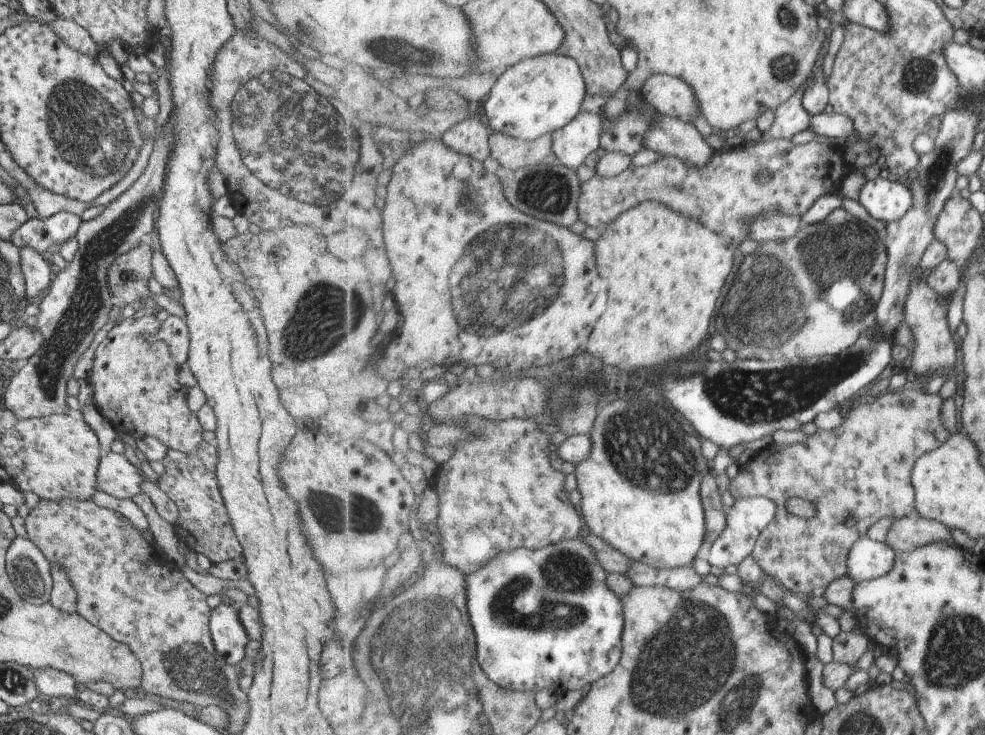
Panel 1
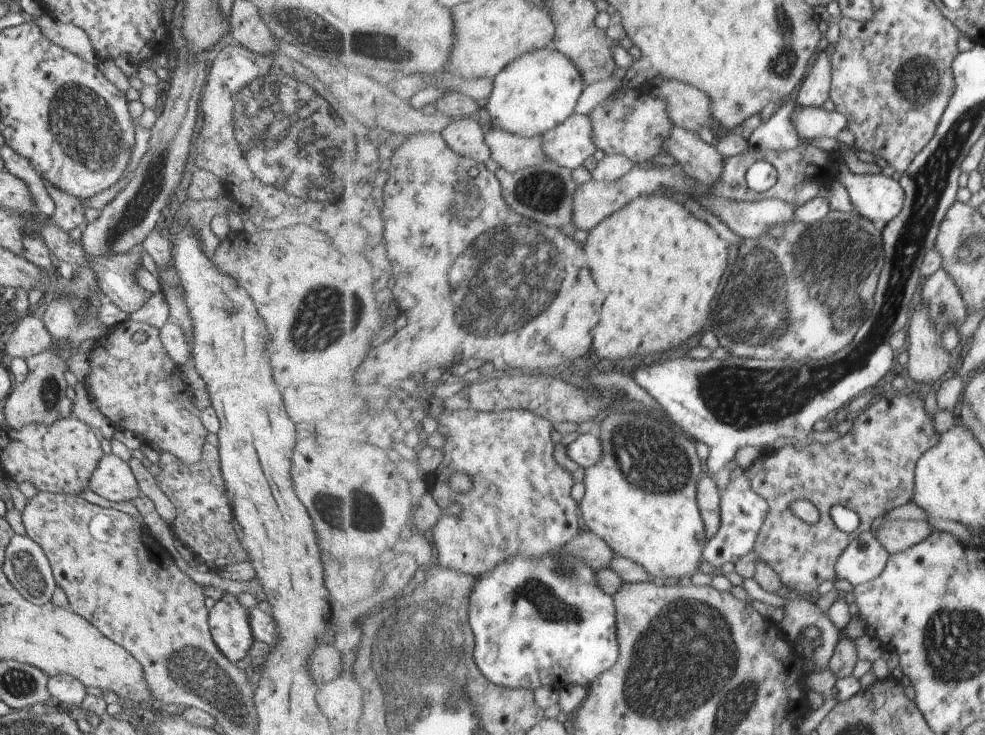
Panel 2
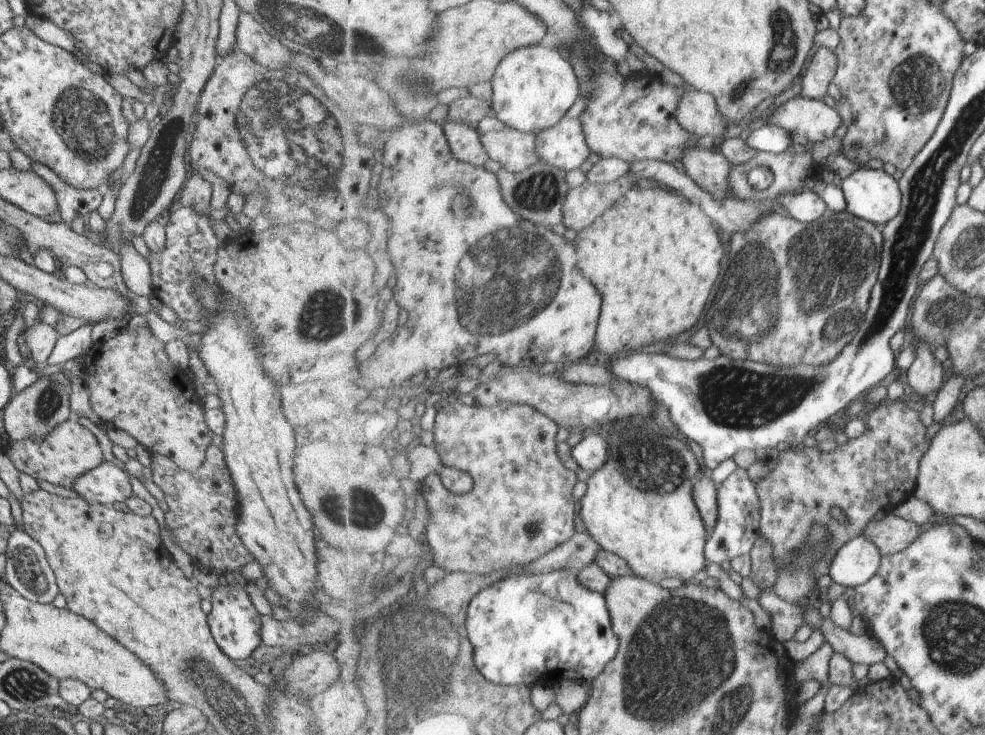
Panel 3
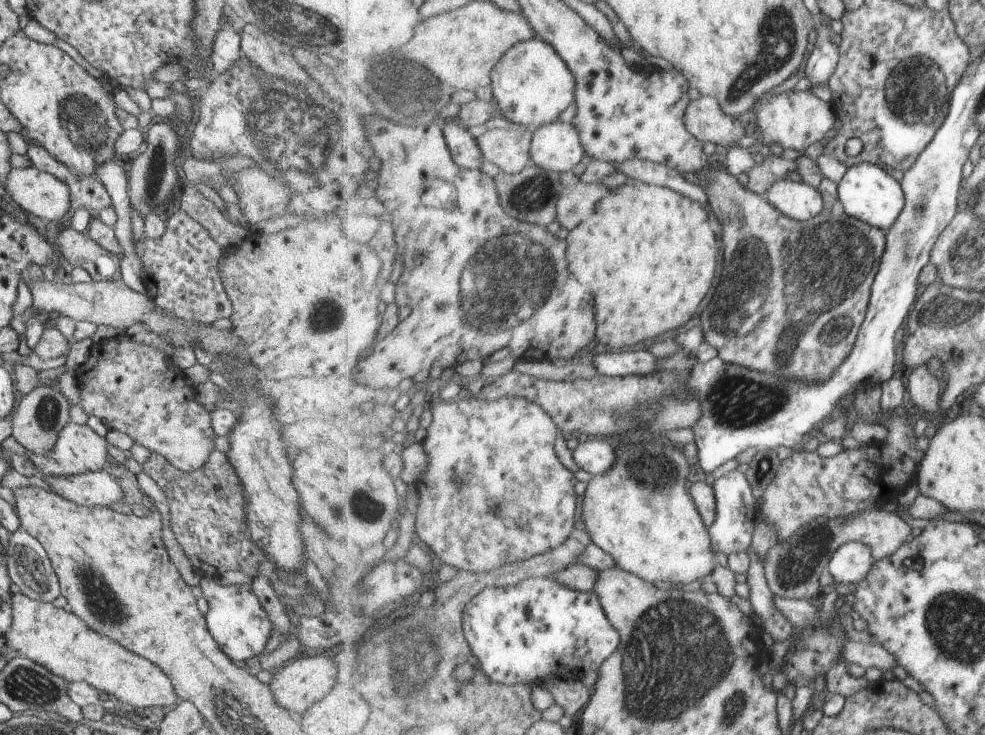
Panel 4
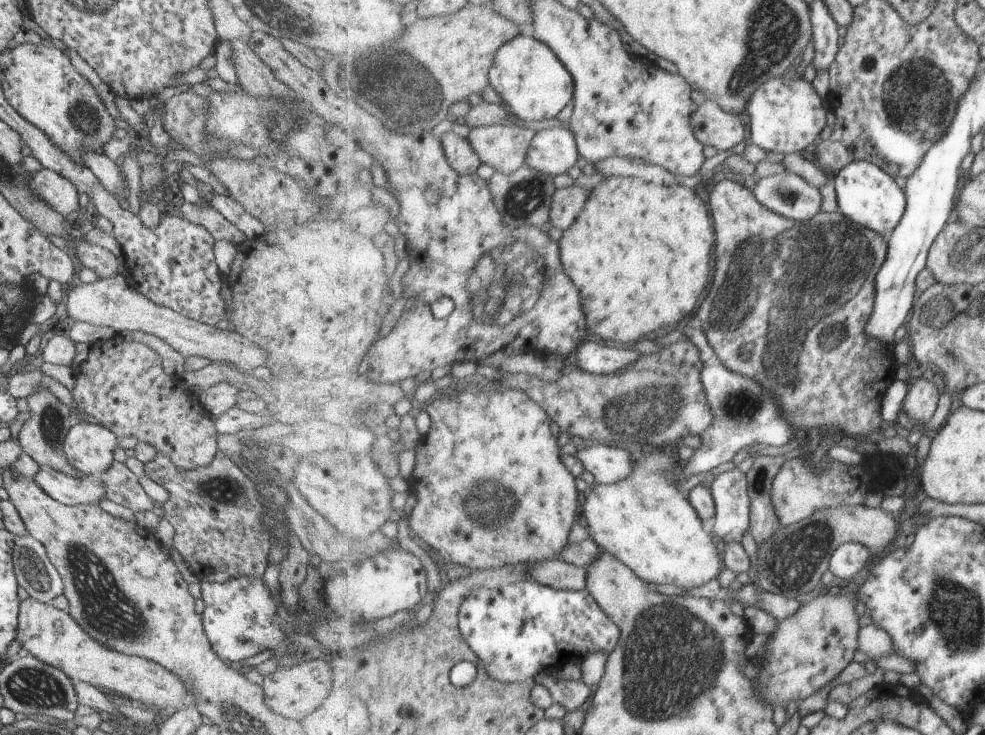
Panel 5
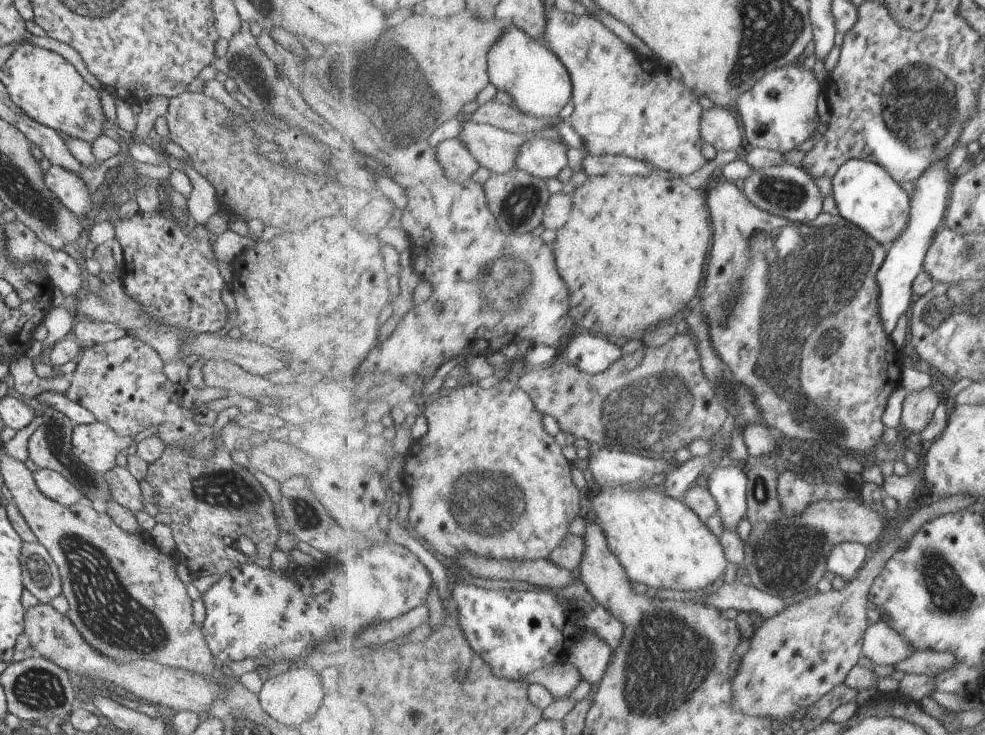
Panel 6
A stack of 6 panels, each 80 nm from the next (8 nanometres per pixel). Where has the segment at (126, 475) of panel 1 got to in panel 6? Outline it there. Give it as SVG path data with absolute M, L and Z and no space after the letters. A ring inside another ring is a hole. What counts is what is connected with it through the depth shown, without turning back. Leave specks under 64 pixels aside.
M35 469L32 473L35 486L52 501L63 506L71 506L83 502L82 494L78 488L67 482L59 473L49 469Z

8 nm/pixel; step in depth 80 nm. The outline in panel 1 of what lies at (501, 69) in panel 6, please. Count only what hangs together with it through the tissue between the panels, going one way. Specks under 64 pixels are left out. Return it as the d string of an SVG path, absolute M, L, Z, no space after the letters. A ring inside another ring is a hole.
M558 52L549 53L522 60L502 75L497 75L488 99L484 102L484 111L492 131L505 133L523 141L532 141L547 133L553 134L573 121L581 112L585 94L588 94L586 79L579 63L573 57Z

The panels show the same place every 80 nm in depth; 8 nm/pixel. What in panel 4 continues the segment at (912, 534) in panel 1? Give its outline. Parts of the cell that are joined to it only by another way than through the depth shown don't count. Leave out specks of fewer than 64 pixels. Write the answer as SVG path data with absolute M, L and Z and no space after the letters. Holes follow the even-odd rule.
M875 507L873 510L866 510L861 513L855 513L853 517L844 519L832 519L829 517L815 519L807 525L803 525L797 533L793 534L787 541L774 541L772 547L767 551L763 568L768 586L774 595L788 599L809 599L815 596L822 588L819 584L821 574L828 570L830 560L834 557L834 552L844 543L849 541L864 542L870 546L873 560L881 560L895 554L907 540L910 540L911 526L899 516L897 512L887 512L881 507Z

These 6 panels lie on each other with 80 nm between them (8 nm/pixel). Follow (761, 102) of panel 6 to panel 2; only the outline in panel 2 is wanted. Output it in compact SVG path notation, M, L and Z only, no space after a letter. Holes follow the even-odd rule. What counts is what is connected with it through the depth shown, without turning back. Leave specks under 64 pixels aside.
M797 105L792 114L792 123L802 140L837 138L848 126L847 117L837 110L829 111L818 106Z

